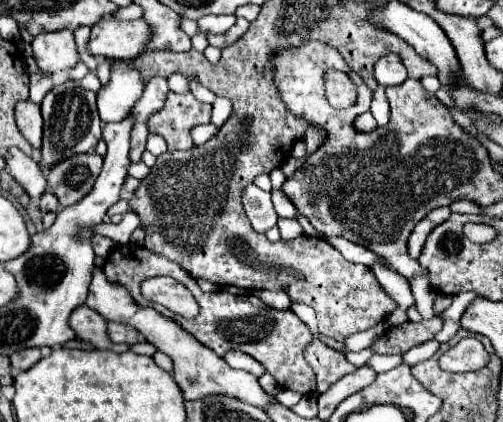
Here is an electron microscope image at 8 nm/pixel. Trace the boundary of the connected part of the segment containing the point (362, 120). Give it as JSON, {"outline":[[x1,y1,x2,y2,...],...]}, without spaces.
{"outline":[[365,112,365,114,361,114,361,116,355,118,353,128,357,132,371,132,371,130,375,130,375,118,371,116,371,112]]}

